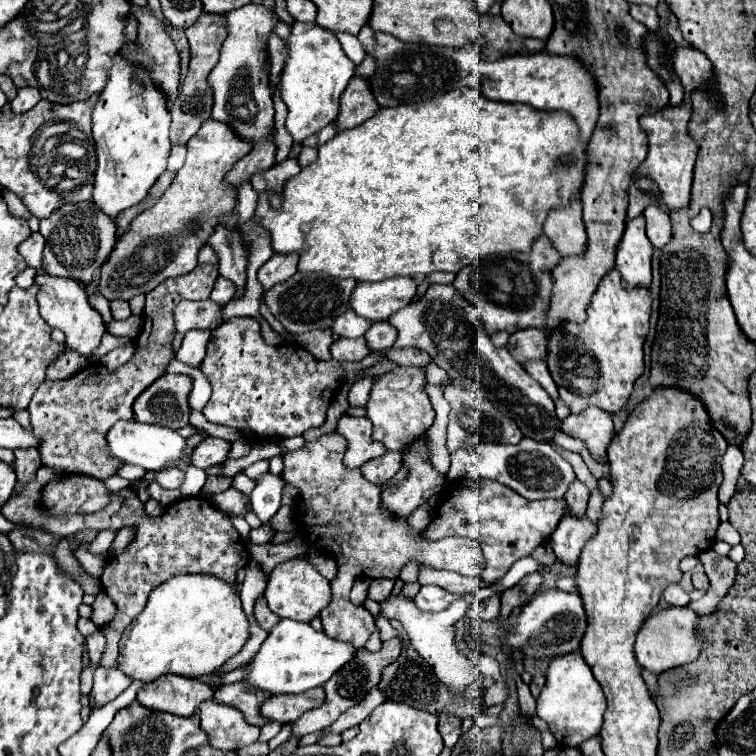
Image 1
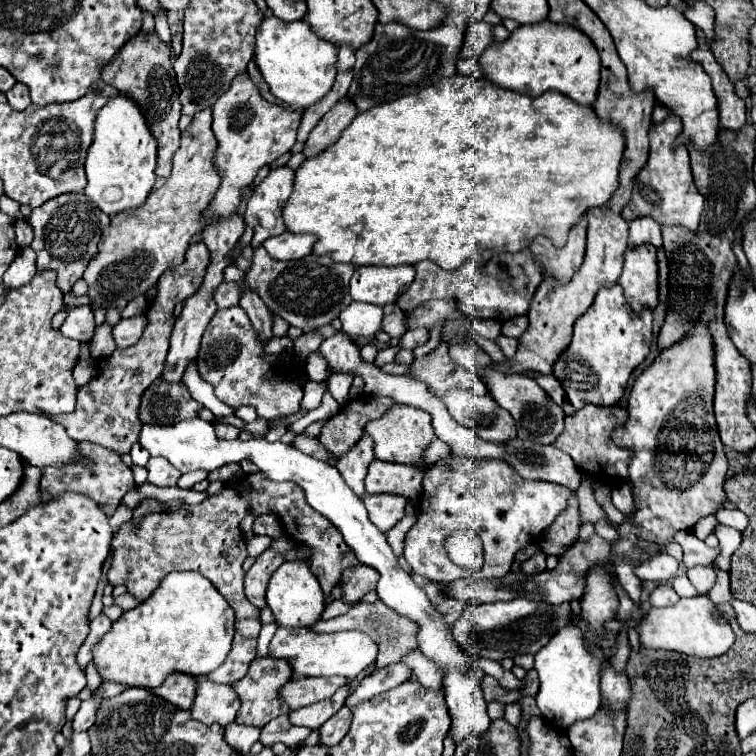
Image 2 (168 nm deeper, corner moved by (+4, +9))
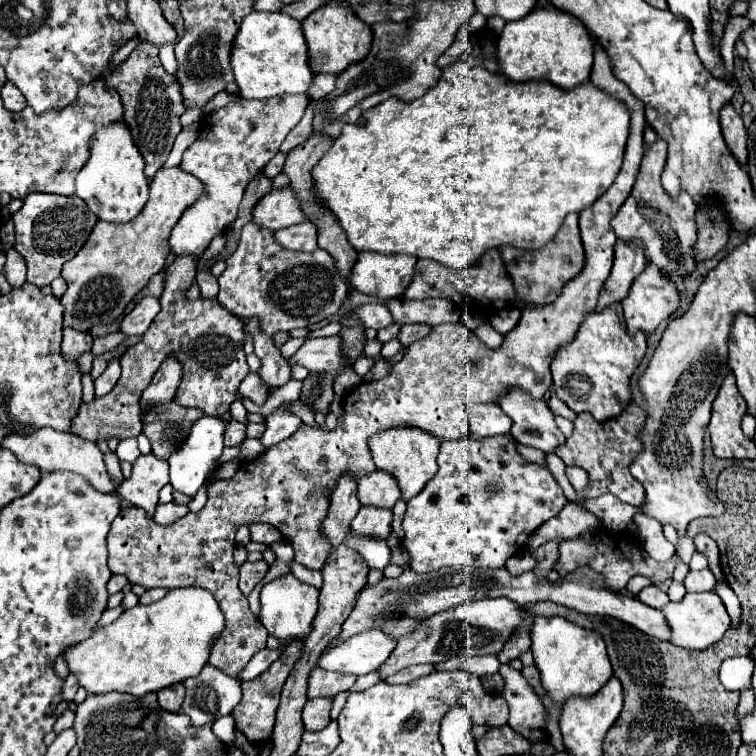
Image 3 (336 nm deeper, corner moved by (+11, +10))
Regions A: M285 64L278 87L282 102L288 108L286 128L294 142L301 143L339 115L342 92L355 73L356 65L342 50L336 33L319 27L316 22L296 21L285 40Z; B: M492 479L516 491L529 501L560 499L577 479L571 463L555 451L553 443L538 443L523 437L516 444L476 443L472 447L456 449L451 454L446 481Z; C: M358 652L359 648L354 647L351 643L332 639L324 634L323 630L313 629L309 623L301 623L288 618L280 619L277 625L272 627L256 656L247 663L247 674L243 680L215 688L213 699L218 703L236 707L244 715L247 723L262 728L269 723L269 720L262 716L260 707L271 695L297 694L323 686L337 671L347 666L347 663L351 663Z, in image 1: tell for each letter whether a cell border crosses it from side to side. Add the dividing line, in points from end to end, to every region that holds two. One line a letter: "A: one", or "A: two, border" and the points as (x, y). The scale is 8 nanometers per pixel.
A: one
B: one
C: two, border (242, 681), (267, 690), (271, 694)

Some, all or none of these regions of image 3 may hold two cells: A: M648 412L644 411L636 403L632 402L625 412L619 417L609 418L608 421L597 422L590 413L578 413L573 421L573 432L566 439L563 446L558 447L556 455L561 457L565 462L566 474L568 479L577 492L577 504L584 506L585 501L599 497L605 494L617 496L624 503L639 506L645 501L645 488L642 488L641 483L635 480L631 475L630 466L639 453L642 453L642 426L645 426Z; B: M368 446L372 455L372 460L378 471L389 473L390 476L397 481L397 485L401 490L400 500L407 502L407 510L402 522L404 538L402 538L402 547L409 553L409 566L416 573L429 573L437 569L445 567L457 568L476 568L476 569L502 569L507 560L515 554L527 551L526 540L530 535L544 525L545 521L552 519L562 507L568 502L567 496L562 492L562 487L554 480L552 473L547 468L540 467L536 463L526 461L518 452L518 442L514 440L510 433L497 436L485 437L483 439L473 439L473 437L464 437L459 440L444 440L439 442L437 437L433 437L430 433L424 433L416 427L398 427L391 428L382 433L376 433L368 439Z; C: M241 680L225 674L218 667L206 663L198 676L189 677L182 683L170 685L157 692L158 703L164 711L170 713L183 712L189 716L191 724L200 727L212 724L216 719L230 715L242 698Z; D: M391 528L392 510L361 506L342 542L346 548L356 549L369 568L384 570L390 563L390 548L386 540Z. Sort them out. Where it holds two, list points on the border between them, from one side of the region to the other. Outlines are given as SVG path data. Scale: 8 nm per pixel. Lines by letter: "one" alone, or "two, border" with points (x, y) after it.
A: two, border (566, 466), (574, 463), (580, 466), (587, 474), (587, 487), (583, 491), (577, 492)
B: two, border (441, 442), (436, 459), (436, 473), (407, 502)
C: two, border (182, 682), (185, 690), (181, 703), (182, 711)
D: two, border (350, 530), (354, 533), (379, 537), (385, 540)

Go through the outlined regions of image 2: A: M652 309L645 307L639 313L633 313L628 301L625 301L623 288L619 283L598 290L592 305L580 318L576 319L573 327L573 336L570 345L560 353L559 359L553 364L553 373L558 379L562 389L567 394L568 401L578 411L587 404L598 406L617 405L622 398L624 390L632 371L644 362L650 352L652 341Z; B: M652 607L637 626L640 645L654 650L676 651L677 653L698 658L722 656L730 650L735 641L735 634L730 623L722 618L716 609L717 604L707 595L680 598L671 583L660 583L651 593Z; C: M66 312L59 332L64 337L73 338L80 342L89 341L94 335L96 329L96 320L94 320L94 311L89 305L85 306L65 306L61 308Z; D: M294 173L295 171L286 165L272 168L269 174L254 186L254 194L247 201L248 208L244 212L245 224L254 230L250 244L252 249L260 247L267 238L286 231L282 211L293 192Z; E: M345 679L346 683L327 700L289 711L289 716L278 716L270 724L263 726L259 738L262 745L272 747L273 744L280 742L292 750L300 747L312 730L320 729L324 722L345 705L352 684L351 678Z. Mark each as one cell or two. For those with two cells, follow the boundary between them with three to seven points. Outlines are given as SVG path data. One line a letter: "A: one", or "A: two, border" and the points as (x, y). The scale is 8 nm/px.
A: one
B: two, border (680, 599), (670, 605), (652, 607)
C: one
D: one
E: two, border (289, 716), (289, 721), (294, 725), (306, 726), (311, 730)

